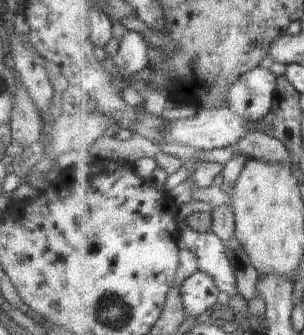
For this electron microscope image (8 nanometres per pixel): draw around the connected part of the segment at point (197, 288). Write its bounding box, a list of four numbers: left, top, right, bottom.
[182,270,222,318]

